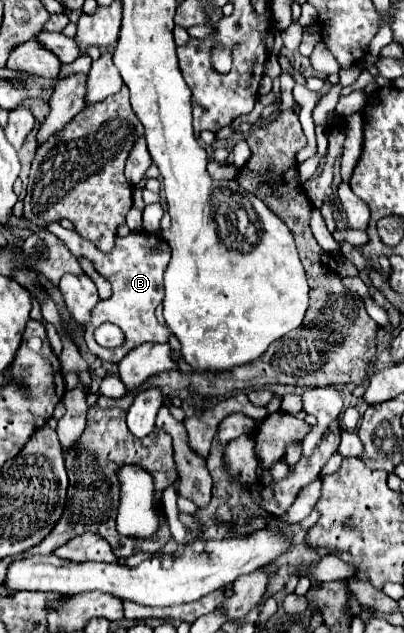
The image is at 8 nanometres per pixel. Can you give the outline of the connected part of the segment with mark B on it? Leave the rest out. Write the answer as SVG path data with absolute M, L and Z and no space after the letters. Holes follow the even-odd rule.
M58 223L48 225L48 231L52 231L56 237L60 237L76 257L90 259L94 269L112 283L112 289L114 289L112 297L106 301L98 301L98 305L90 313L92 315L90 321L86 323L86 345L88 345L90 353L100 357L104 363L118 363L130 349L134 349L142 343L148 343L148 341L168 343L168 337L172 331L166 325L160 325L154 315L156 307L164 299L162 275L164 275L164 269L170 261L170 247L162 237L156 237L154 233L146 233L146 231L128 233L126 237L116 237L114 249L110 253L102 253L94 243L84 241L76 231L68 231L64 227L58 227ZM104 321L110 321L124 331L126 343L122 347L104 349L94 341L94 331Z

